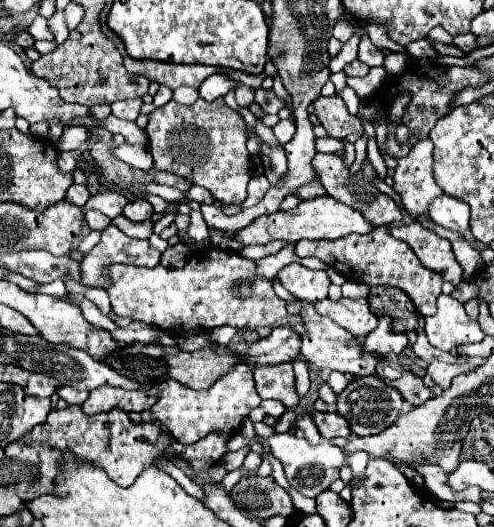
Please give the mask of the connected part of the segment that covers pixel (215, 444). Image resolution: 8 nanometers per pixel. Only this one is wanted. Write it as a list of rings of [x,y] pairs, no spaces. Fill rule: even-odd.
[[[211,433],[205,439],[193,443],[193,445],[181,445],[175,441],[175,455],[181,455],[181,459],[187,459],[193,469],[203,469],[207,465],[219,463],[219,459],[227,453],[227,435]]]

